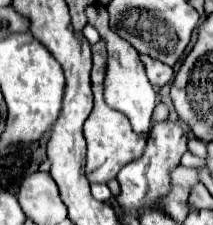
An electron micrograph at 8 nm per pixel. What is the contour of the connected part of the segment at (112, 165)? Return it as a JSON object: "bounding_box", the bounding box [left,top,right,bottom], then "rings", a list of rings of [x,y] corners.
{"bounding_box":[84,42,146,182],"rings":[[[96,42],[92,46],[92,92],[94,92],[94,108],[84,122],[84,136],[88,142],[88,162],[86,162],[86,176],[90,182],[108,182],[116,178],[120,168],[134,158],[138,158],[146,146],[146,138],[140,138],[130,126],[130,120],[106,106],[104,102],[104,62],[106,62],[107,53],[104,42]]]}

